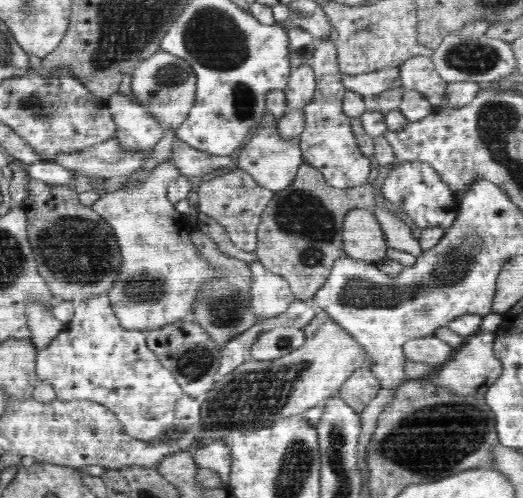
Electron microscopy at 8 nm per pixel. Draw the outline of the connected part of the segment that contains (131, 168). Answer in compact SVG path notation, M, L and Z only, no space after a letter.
M113 139L99 142L82 153L59 154L51 162L61 164L63 168L72 170L74 174L87 177L109 178L111 176L129 176L139 170L147 158L151 158L150 151L133 151L119 145Z

